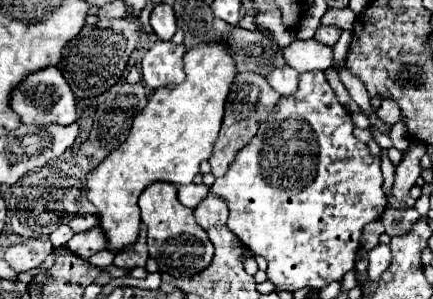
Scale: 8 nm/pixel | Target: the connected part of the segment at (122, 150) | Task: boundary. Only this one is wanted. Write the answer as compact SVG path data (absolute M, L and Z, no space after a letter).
M213 20L213 30L215 30L215 38L203 44L193 46L191 50L187 50L187 54L183 56L185 60L185 82L183 84L175 84L171 88L159 88L155 90L155 94L149 98L147 106L135 116L131 132L127 136L127 140L113 150L113 154L109 154L95 170L91 170L87 174L87 198L97 206L97 216L101 218L101 228L107 234L109 240L109 250L119 252L127 246L131 246L137 240L139 234L139 224L141 224L141 212L139 212L139 194L143 188L147 188L151 182L163 180L163 182L171 182L171 184L191 184L193 178L199 174L199 164L203 160L209 160L213 154L213 146L217 142L219 130L221 130L221 122L223 122L223 114L225 114L225 102L227 96L231 92L231 86L235 82L237 76L237 66L235 66L235 58L231 56L231 48L227 46L227 38L233 30L231 24L221 24L221 20Z

